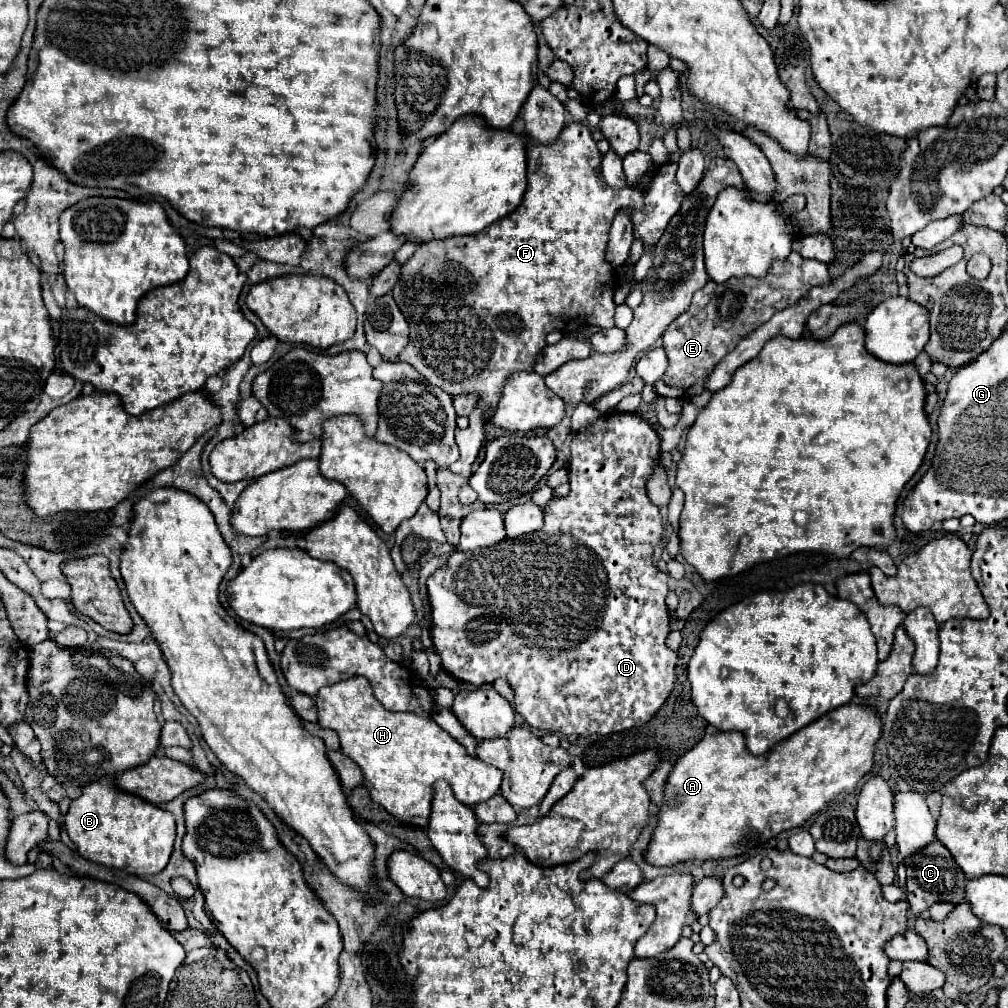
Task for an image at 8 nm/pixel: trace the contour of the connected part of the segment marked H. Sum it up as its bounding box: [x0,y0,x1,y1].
[314,676,502,828]

